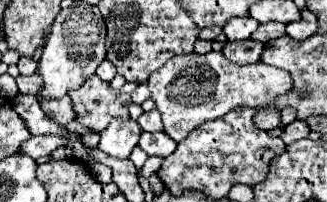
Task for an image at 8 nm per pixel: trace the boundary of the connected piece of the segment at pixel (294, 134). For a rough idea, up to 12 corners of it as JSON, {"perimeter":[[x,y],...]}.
{"perimeter":[[295,120],[283,128],[285,144],[307,138],[305,122]]}

